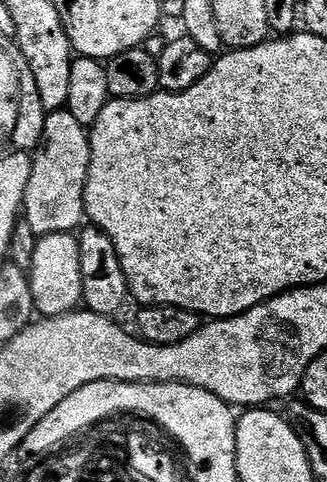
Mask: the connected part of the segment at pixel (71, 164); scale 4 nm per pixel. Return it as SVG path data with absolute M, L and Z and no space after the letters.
M69 111L50 112L45 117L41 145L35 149L32 157L23 219L31 222L31 230L35 230L38 238L64 232L76 233L86 219L85 187L91 166L89 132Z

